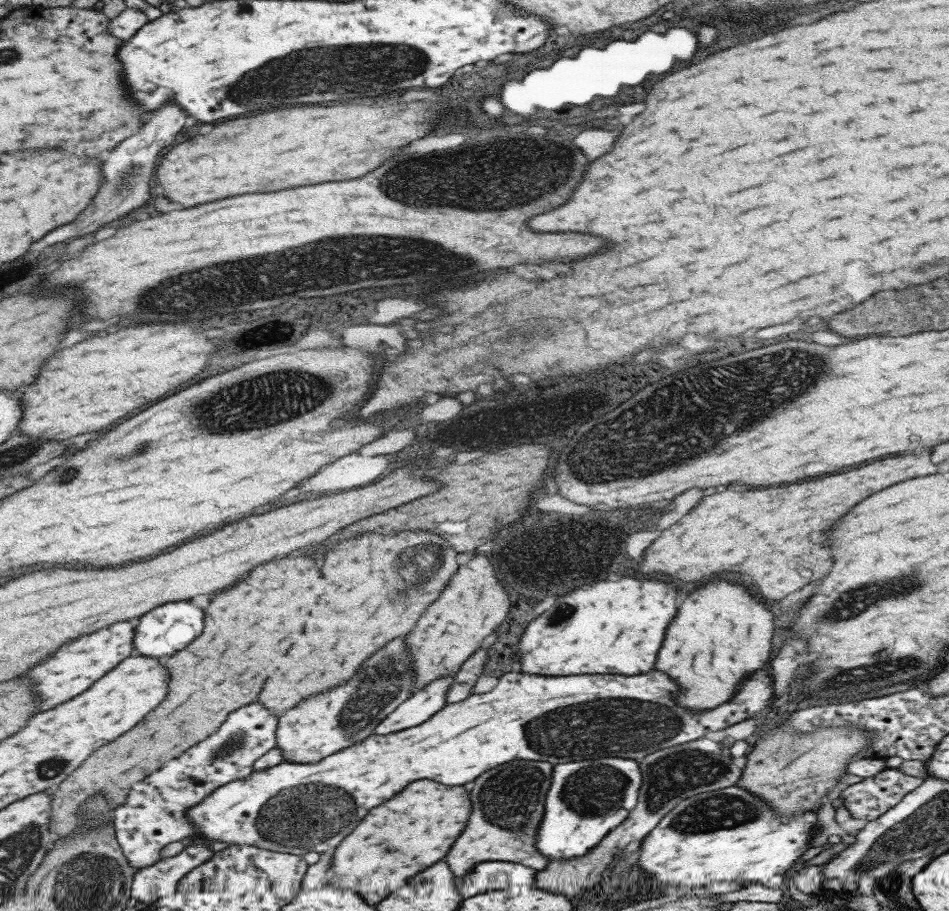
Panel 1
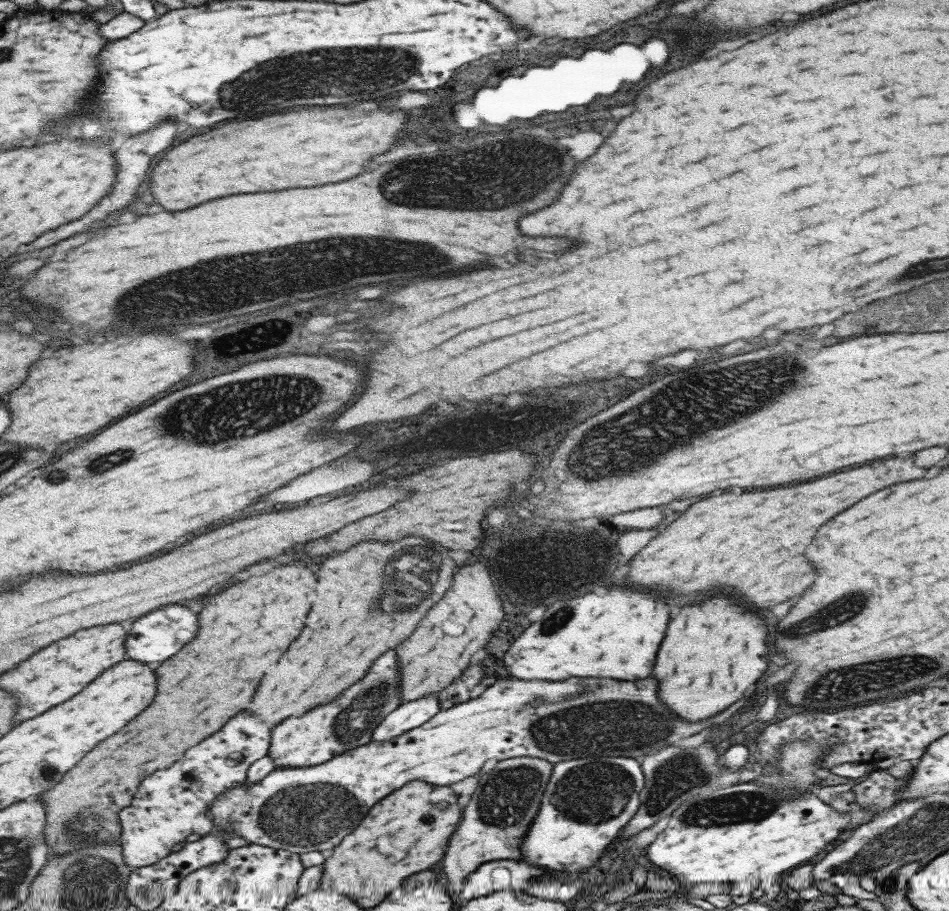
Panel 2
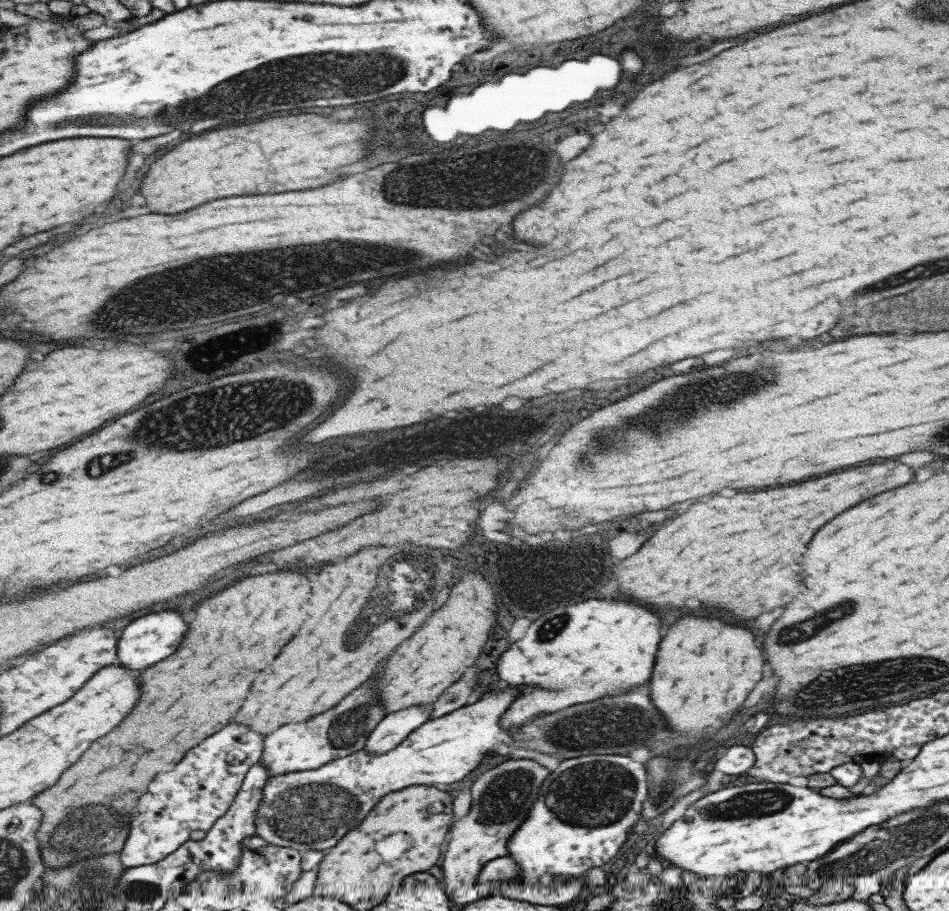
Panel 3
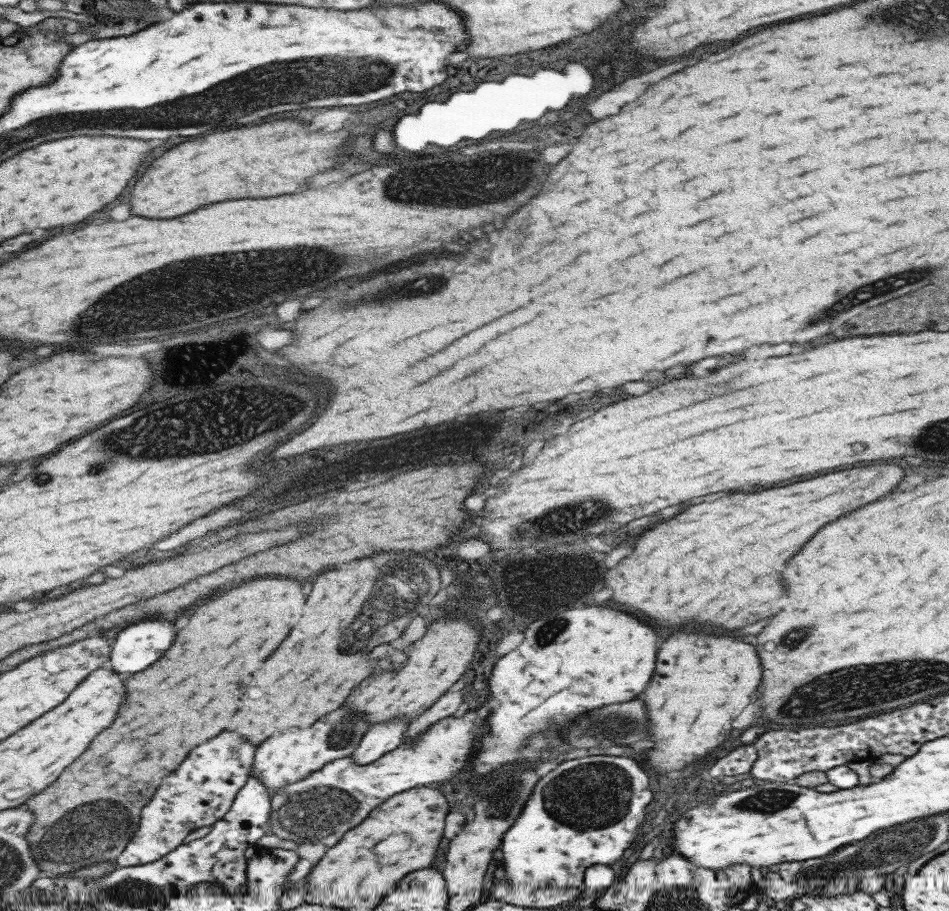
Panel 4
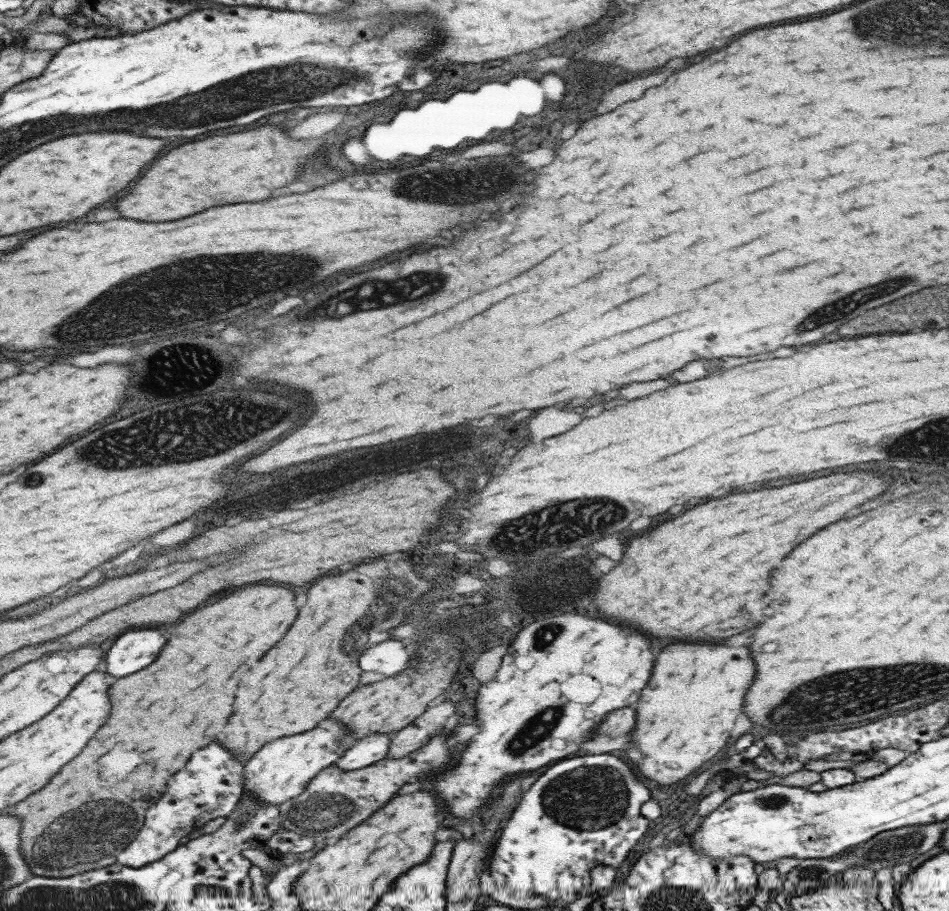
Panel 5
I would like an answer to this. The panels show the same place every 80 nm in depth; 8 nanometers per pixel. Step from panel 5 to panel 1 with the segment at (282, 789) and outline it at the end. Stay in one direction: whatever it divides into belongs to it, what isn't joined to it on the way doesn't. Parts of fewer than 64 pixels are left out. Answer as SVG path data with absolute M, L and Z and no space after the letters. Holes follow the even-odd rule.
M395 637L387 646L381 646L377 654L371 654L371 658L359 666L353 678L305 698L299 702L299 706L278 716L276 747L283 761L314 763L375 734L374 728L379 721L413 693L412 656L408 652L405 637Z

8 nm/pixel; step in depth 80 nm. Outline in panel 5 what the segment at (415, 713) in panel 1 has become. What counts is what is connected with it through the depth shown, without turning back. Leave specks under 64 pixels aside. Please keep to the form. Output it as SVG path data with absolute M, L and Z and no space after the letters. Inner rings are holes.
M371 733L361 737L334 764L339 767L340 772L373 764L386 755L392 735L393 733Z

